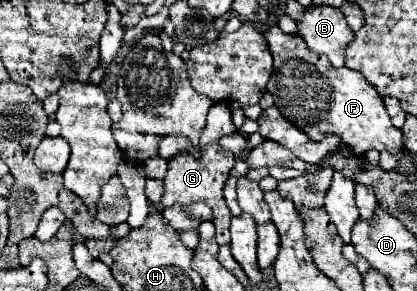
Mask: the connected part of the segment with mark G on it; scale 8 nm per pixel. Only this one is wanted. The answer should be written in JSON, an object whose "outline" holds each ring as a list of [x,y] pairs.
{"outline":[[[211,142],[211,146],[207,144],[205,148],[201,148],[201,156],[195,158],[193,154],[189,152],[179,152],[175,154],[175,158],[169,160],[167,164],[167,174],[163,178],[165,182],[165,190],[163,190],[163,198],[161,198],[161,204],[163,206],[173,206],[173,204],[191,204],[195,200],[203,200],[207,202],[213,212],[215,212],[215,218],[213,218],[213,224],[217,228],[217,236],[219,236],[219,246],[227,244],[229,242],[229,224],[231,224],[231,214],[227,210],[227,204],[225,204],[225,198],[223,198],[223,186],[225,186],[225,180],[229,178],[229,172],[231,168],[235,166],[235,158],[233,154],[225,152],[217,142]]]}

